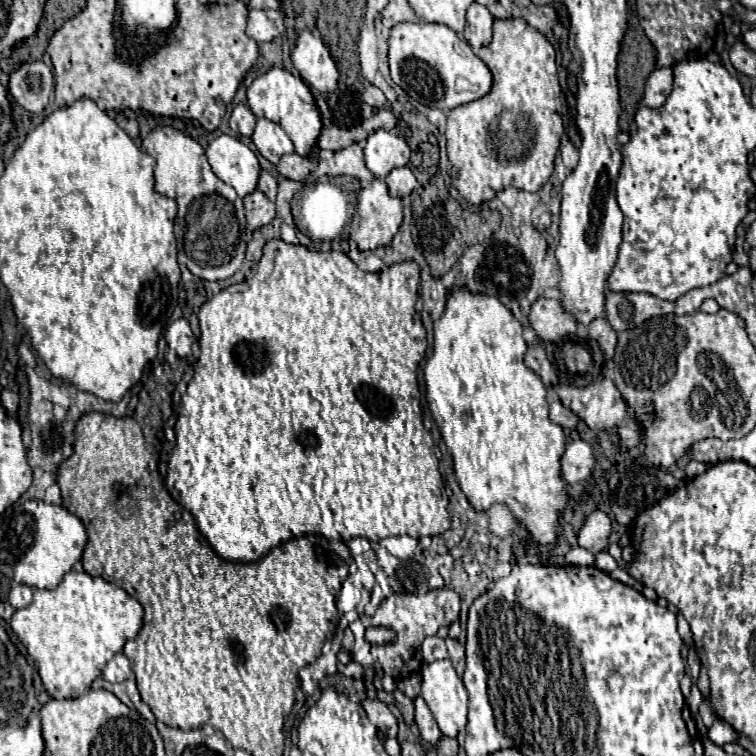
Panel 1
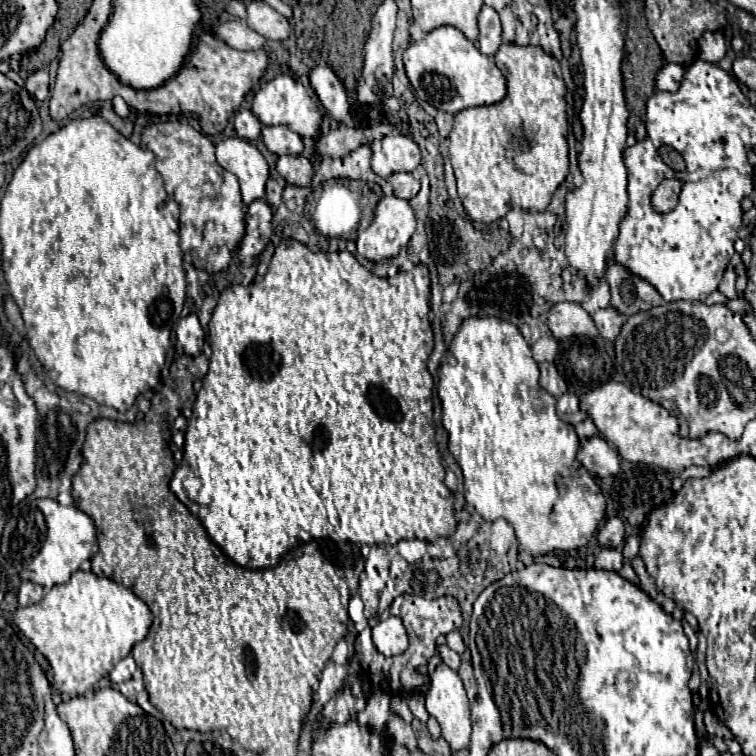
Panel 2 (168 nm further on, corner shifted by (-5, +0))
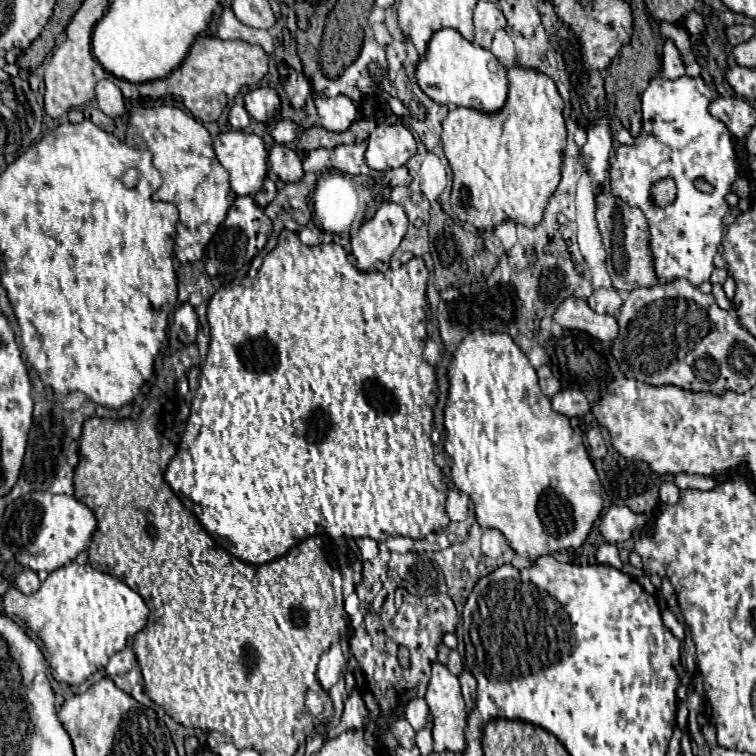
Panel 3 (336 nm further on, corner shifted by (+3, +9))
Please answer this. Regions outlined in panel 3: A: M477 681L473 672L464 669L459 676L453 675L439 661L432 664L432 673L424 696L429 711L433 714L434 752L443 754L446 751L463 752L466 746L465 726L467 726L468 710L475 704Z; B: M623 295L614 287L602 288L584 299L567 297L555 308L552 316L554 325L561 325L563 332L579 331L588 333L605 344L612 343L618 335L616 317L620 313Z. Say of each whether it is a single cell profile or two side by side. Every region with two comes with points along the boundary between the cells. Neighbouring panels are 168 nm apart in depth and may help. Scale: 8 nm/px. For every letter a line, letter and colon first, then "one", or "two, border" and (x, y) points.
A: two, border (458, 676), (461, 696), (467, 710)
B: two, border (587, 301), (588, 305), (597, 313), (610, 314), (615, 317)

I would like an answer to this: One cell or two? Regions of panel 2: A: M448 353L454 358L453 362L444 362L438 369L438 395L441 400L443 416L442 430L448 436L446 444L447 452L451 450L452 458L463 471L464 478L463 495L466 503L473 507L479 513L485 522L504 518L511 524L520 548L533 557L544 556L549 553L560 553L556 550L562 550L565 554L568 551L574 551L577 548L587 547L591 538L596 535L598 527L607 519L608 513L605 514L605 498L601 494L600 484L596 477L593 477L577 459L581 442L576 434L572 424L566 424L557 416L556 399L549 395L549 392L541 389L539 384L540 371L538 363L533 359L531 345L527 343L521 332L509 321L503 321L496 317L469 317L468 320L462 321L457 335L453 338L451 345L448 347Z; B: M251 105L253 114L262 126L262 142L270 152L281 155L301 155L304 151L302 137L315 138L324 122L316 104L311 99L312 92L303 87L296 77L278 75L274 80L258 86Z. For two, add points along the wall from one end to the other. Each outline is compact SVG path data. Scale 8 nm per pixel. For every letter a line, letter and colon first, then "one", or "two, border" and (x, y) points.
A: one
B: two, border (263, 126), (285, 125), (301, 137)

